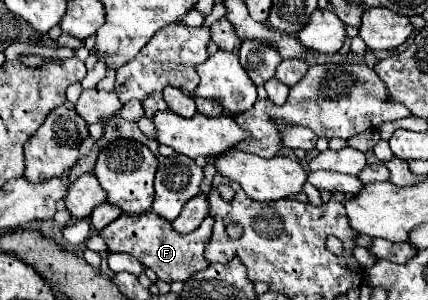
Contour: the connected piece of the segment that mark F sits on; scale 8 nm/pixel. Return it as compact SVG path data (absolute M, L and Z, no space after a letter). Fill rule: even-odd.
M149 210L143 214L121 214L119 220L115 220L115 224L109 224L99 234L105 238L109 252L125 252L135 256L143 266L151 268L161 280L171 284L171 282L185 282L195 272L205 270L209 266L207 260L203 258L203 248L211 238L211 230L213 230L213 218L207 216L201 222L201 226L191 234L179 234L173 232L169 222L165 222L163 218L155 216Z

